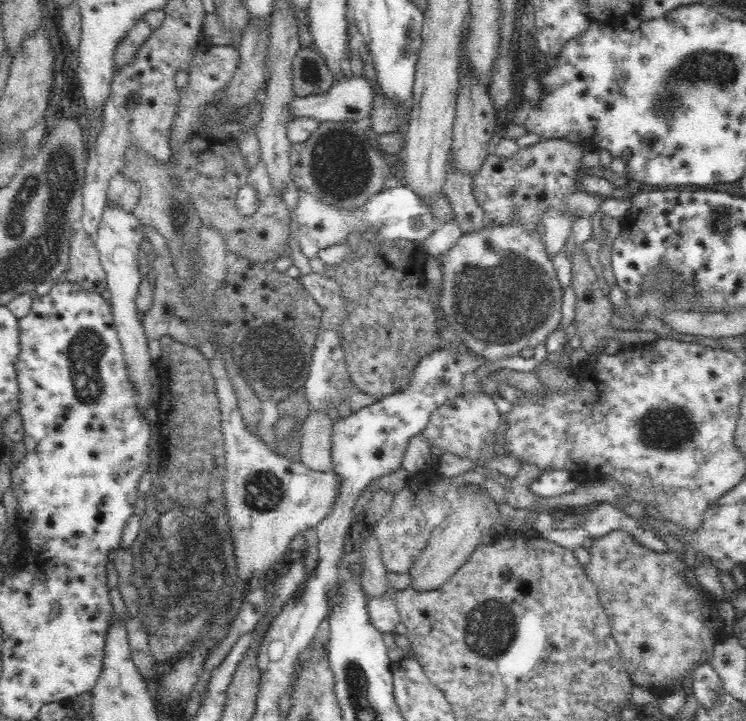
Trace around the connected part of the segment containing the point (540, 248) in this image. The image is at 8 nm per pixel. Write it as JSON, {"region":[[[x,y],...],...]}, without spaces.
{"region":[[[520,219],[506,223],[506,226],[490,221],[485,224],[478,231],[464,234],[448,249],[448,256],[442,256],[442,264],[439,263],[443,275],[440,307],[455,335],[475,356],[496,361],[519,352],[532,354],[536,346],[545,343],[548,335],[558,328],[561,319],[563,289],[553,260],[544,245],[541,228],[527,230]]]}

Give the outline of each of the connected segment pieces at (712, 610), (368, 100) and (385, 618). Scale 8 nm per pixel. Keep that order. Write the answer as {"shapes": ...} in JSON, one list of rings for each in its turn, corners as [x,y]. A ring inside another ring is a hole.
{"shapes":[[[[611,530],[604,536],[590,539],[586,549],[591,556],[585,566],[586,576],[598,589],[601,605],[609,618],[611,633],[633,684],[644,686],[658,697],[676,680],[686,678],[689,681],[689,675],[695,668],[710,661],[714,644],[721,637],[729,635],[724,630],[723,621],[716,614],[716,601],[707,591],[688,585],[686,572],[692,568],[685,560],[685,552],[651,550],[623,530]]],[[[345,75],[334,82],[324,94],[308,95],[305,97],[296,96],[290,102],[290,114],[292,118],[296,116],[315,118],[319,123],[326,121],[338,122],[341,120],[358,121],[369,116],[370,110],[372,110],[372,100],[379,92],[378,82],[372,85],[364,75]]],[[[389,588],[382,596],[368,598],[366,610],[370,624],[383,634],[394,630],[396,624],[401,622],[397,606],[393,601],[398,589]]]]}

